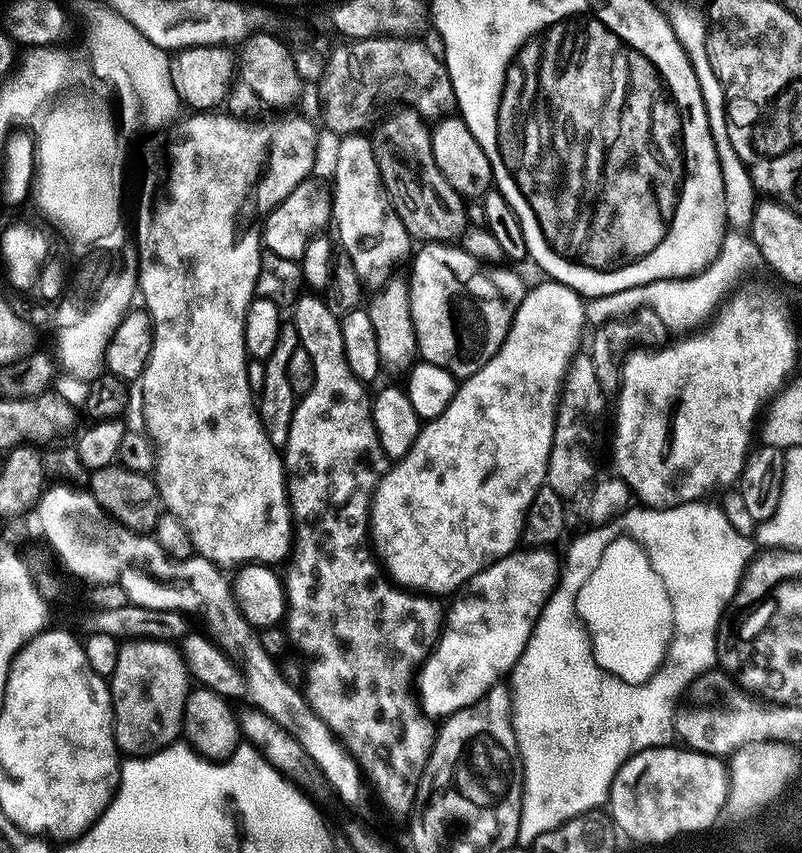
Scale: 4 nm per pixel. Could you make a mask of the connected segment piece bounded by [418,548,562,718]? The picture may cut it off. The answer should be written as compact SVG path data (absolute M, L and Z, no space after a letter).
M528 548L511 552L509 556L495 560L489 568L483 568L464 585L462 591L455 597L457 600L453 602L452 609L449 612L447 609L442 631L432 651L418 668L418 676L420 674L418 702L425 717L453 716L458 710L482 699L488 691L497 687L499 680L496 679L499 676L507 677L515 668L542 614L544 603L552 597L552 591L556 589L556 582L560 578L562 564L558 556L556 560L554 553L552 548Z

